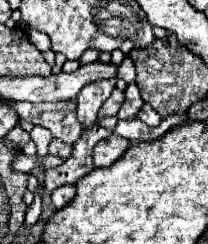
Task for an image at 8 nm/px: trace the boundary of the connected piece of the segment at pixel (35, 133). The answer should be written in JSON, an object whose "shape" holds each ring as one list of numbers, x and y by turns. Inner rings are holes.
{"shape":[[36,125,30,135,32,135,32,141,36,143,36,149,38,149,38,151,36,151,36,157,46,157,46,155,48,155,48,145,50,145,50,141,54,139,52,133,50,133,48,129]]}

